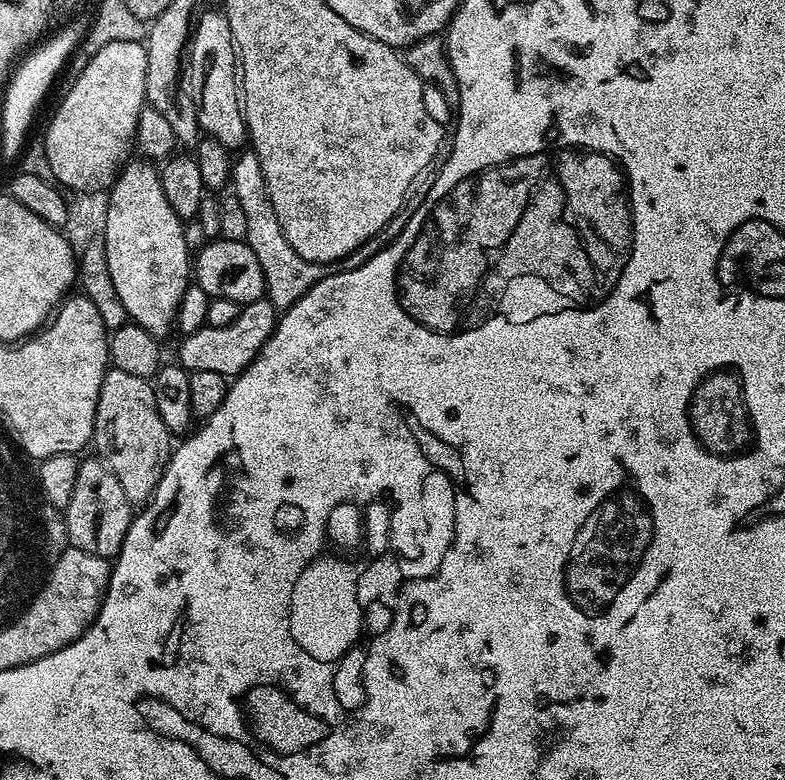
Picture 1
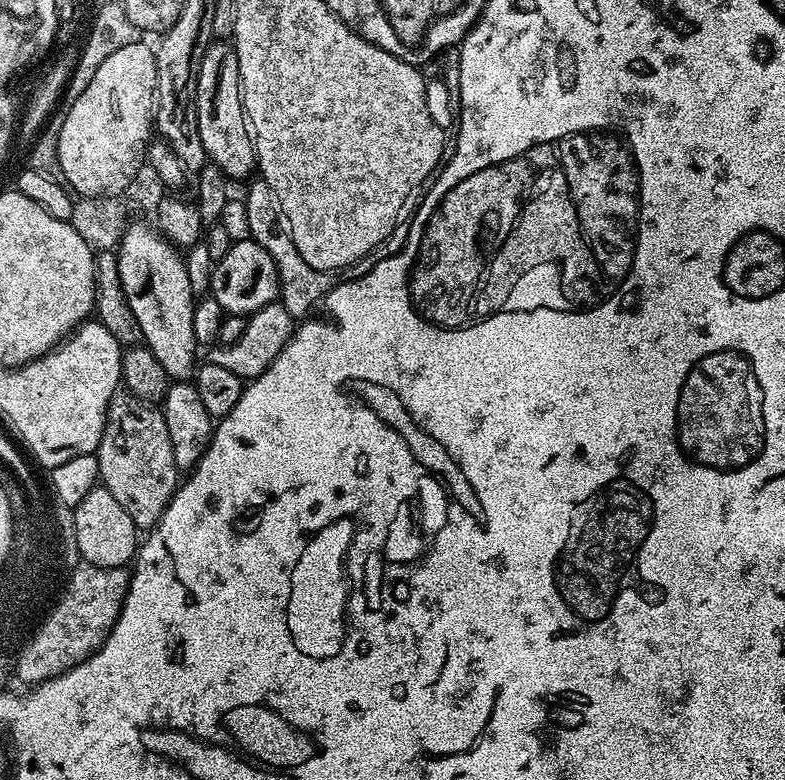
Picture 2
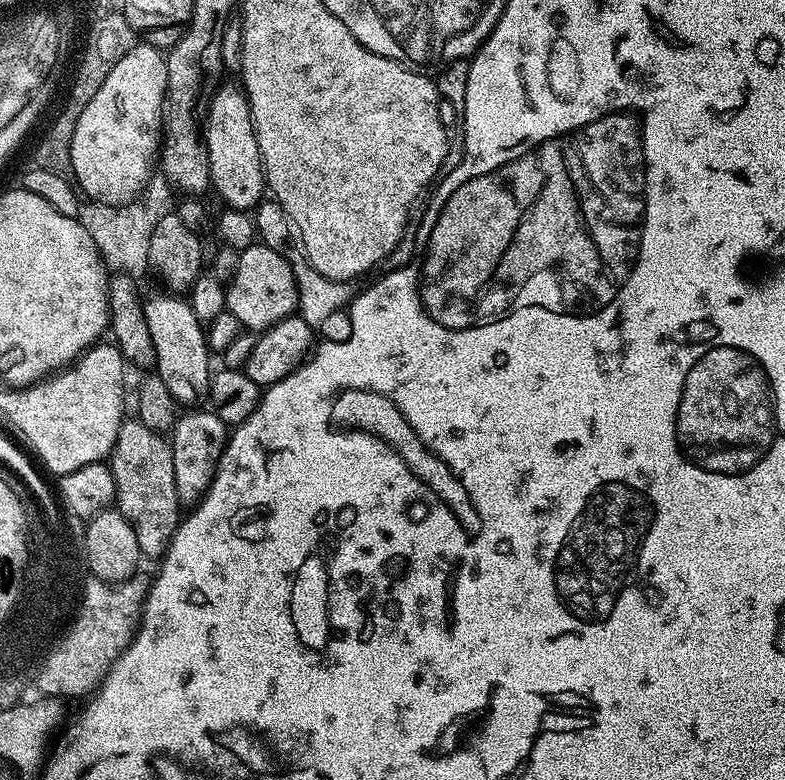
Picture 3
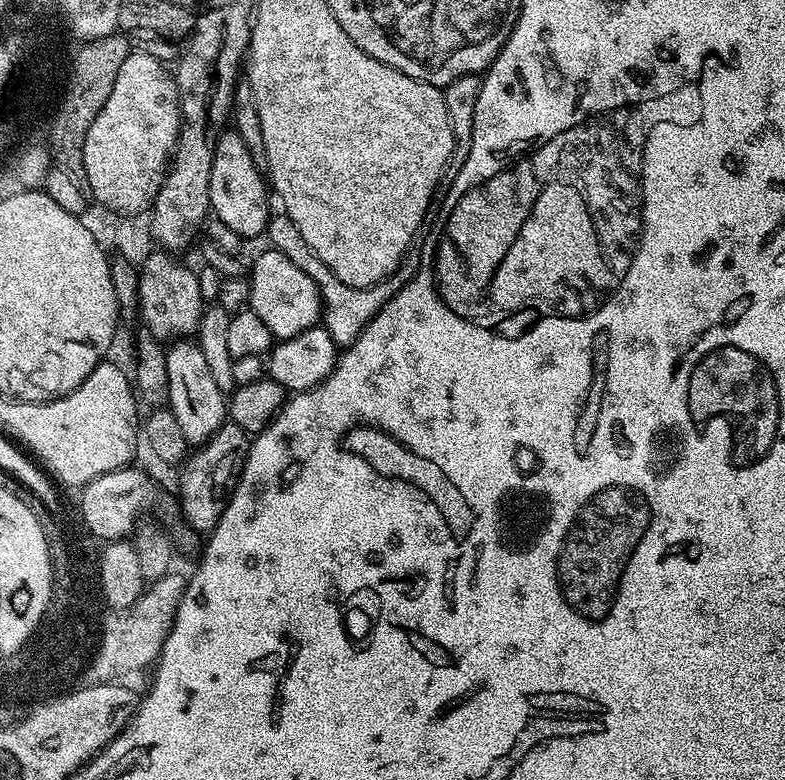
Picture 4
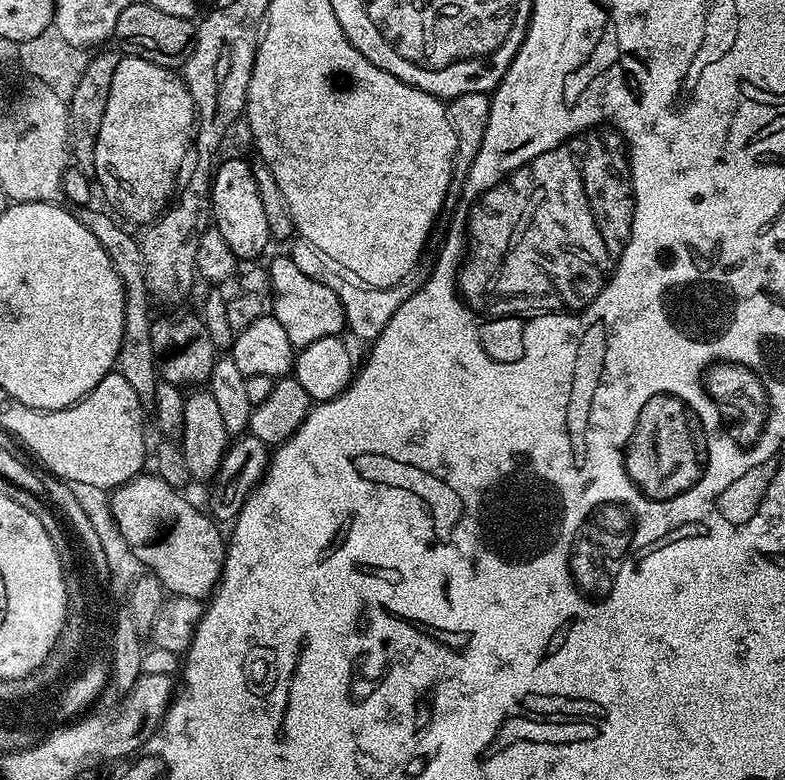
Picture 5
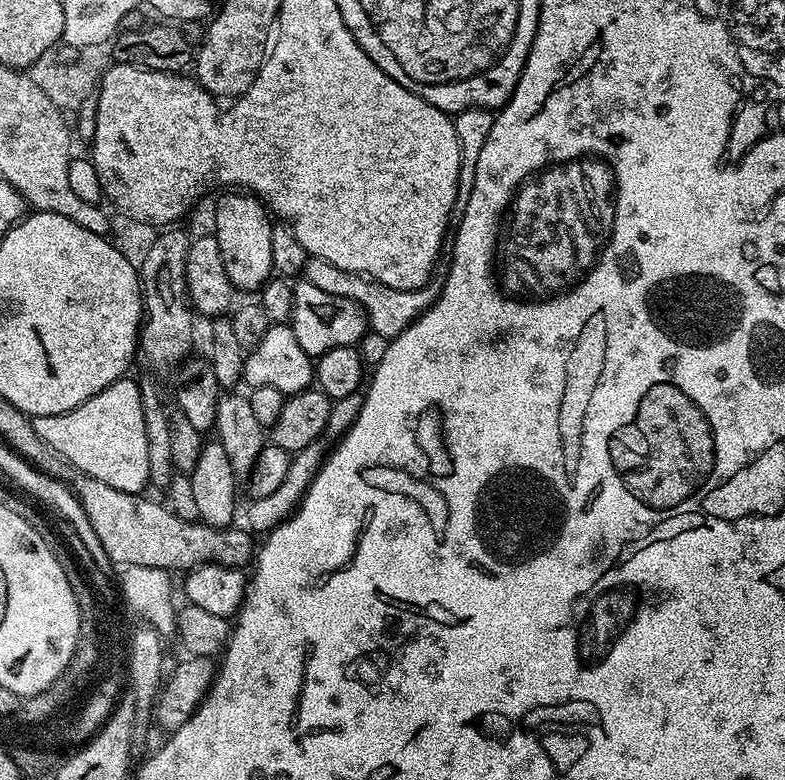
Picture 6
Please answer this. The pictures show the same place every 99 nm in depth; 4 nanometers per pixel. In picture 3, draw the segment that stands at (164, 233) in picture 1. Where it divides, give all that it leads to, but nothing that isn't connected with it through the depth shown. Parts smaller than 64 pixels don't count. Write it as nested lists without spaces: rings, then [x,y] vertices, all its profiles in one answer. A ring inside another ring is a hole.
[[[174,294],[156,296],[145,303],[144,313],[150,326],[150,338],[154,342],[156,355],[155,375],[166,384],[177,405],[196,406],[205,395],[206,389],[214,375],[214,368],[208,365],[210,349],[206,328],[195,317],[189,301]]]

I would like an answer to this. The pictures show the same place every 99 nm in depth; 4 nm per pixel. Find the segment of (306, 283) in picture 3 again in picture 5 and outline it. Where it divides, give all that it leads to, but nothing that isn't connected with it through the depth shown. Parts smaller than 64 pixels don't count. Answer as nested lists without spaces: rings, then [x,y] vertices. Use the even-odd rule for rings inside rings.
[[[296,238],[291,241],[290,255],[294,266],[298,266],[298,270],[302,270],[302,274],[306,274],[306,278],[314,278],[314,282],[322,282],[326,286],[330,286],[330,290],[334,290],[334,294],[338,294],[338,298],[344,307],[344,318],[346,321],[347,331],[353,332],[360,340],[371,342],[377,340],[382,334],[382,330],[386,330],[386,322],[390,322],[390,318],[394,318],[394,314],[398,314],[398,306],[402,306],[402,302],[406,302],[408,296],[413,296],[416,292],[417,285],[412,282],[395,284],[389,288],[369,288],[355,279],[349,278],[343,271],[337,270],[332,261],[324,257],[323,252],[319,252],[309,240]]]

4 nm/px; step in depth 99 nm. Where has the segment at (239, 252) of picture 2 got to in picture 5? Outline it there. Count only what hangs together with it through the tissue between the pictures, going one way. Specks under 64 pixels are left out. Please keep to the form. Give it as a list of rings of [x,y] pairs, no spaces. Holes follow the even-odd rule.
[[[291,255],[278,257],[270,264],[268,273],[272,279],[270,312],[278,318],[278,322],[282,322],[282,330],[286,330],[286,338],[290,338],[293,349],[310,346],[310,342],[318,342],[318,338],[340,336],[345,331],[344,307],[338,294],[334,294],[334,290],[322,282],[306,278],[306,274],[294,266]]]

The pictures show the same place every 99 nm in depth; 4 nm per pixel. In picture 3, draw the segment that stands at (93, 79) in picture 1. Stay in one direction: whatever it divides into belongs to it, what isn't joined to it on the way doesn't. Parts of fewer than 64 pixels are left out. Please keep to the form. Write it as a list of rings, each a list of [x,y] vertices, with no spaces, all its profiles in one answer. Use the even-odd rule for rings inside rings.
[[[143,42],[137,44],[122,60],[114,64],[106,82],[98,89],[86,106],[74,129],[70,143],[71,175],[77,189],[89,201],[106,204],[128,204],[135,200],[146,186],[158,164],[162,147],[162,129],[166,123],[166,97],[168,94],[168,61],[161,49]]]

